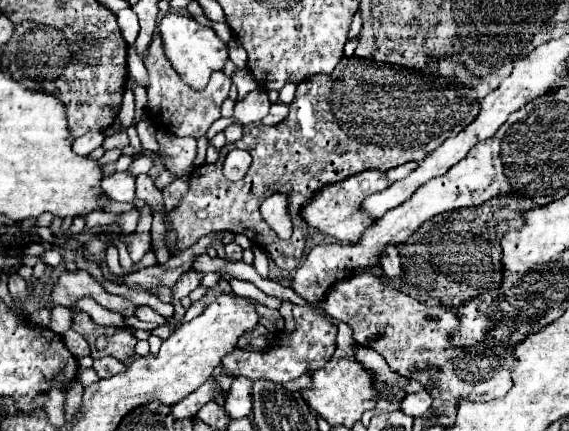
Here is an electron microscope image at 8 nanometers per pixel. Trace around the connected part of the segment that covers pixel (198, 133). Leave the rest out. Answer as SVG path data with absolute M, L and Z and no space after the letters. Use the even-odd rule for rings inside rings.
M154 37L146 57L144 57L144 65L148 69L148 115L152 121L158 121L156 127L178 135L178 137L194 137L200 139L208 127L220 119L220 105L224 103L224 99L228 97L230 91L230 77L226 77L224 73L216 73L212 75L208 87L204 91L194 91L192 87L188 87L180 77L176 77L176 71L172 71L172 65L168 63L166 55L164 55L164 47L162 47L162 39Z

